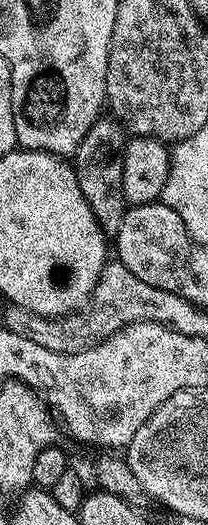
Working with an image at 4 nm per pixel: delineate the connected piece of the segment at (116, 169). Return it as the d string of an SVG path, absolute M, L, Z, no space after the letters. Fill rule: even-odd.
M101 118L85 134L81 146L73 157L73 167L81 192L89 202L101 230L109 238L121 230L121 218L128 210L128 202L123 196L123 151L129 136L122 124L114 118Z

